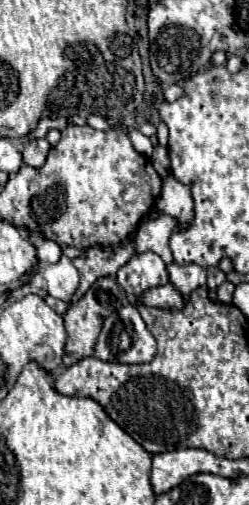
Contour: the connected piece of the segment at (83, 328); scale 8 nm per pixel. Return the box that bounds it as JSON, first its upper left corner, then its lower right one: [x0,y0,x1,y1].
[63,277,125,367]

